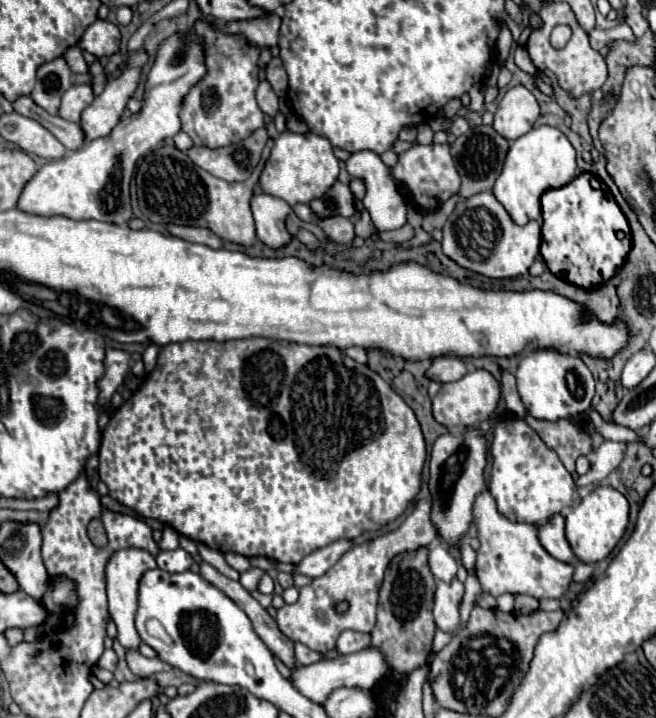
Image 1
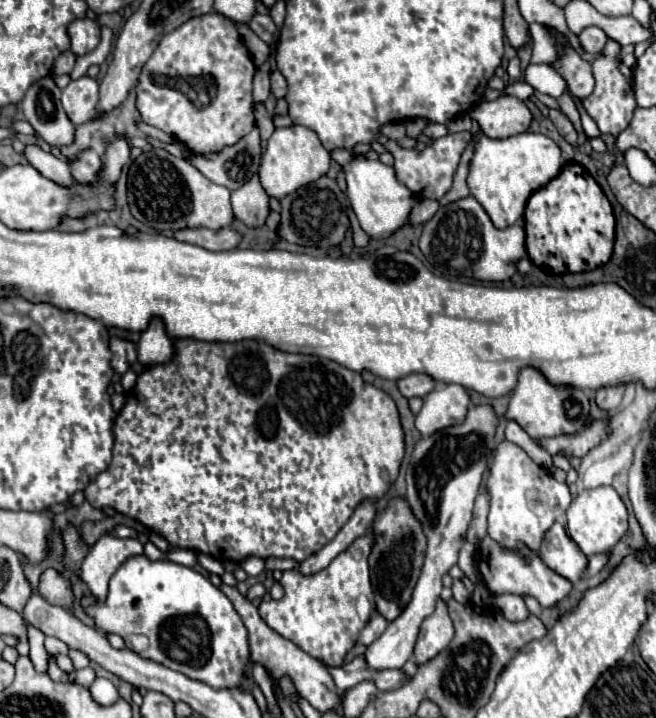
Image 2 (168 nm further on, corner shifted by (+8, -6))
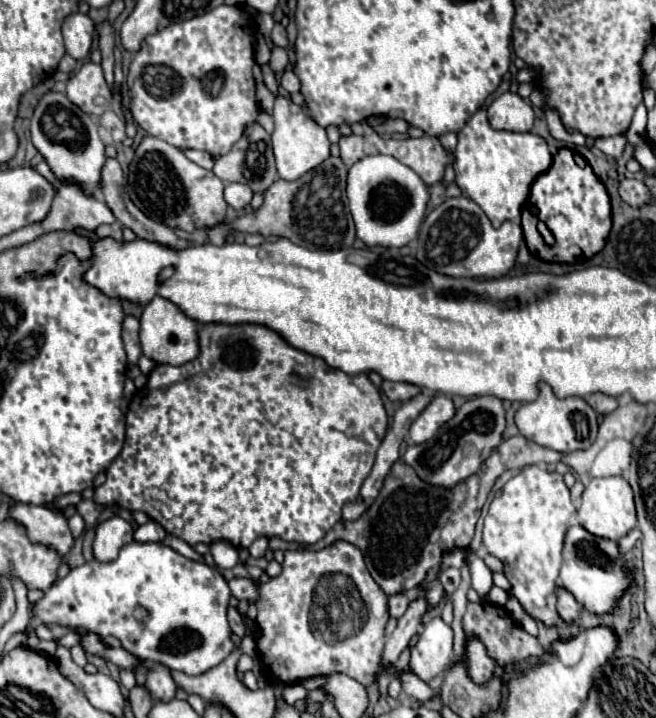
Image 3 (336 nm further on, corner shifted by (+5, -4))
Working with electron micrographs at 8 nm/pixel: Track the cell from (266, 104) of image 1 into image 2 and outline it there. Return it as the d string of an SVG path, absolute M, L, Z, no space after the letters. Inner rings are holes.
M256 71L254 77L254 89L252 89L252 97L254 103L264 103L270 95L270 73L266 71Z

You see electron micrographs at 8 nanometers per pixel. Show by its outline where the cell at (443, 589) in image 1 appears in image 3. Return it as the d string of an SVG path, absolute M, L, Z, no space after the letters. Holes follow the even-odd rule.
M433 617L423 625L417 645L411 649L409 667L411 671L429 683L433 677L441 675L453 655L453 631L441 617Z

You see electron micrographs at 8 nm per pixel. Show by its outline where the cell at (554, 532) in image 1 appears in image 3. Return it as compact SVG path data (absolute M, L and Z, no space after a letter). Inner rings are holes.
M573 525L567 531L559 581L589 613L595 615L613 613L617 601L627 593L633 583L631 573L625 567L625 559L619 551L619 543L591 535L581 525Z

